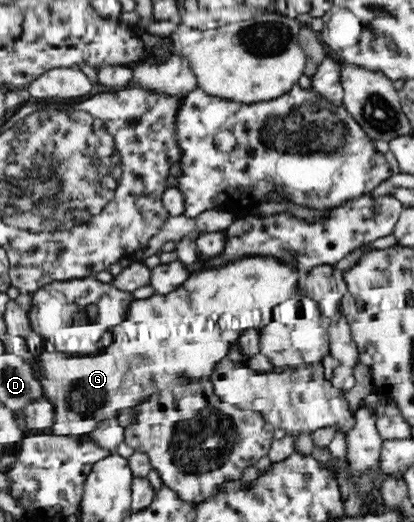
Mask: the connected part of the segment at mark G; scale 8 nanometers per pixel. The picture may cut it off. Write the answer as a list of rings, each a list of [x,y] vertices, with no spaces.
[[[242,255],[237,259],[232,259],[226,263],[222,263],[219,267],[208,267],[206,269],[197,269],[193,273],[189,274],[189,277],[183,282],[177,290],[170,291],[168,294],[153,294],[150,298],[144,300],[134,300],[130,306],[128,316],[122,324],[114,326],[114,344],[109,349],[104,350],[102,354],[92,359],[86,359],[81,357],[72,357],[70,354],[65,353],[39,353],[36,362],[32,364],[35,368],[35,374],[42,383],[42,389],[45,390],[45,397],[55,405],[56,408],[56,424],[52,426],[52,434],[56,436],[86,436],[94,432],[95,428],[98,428],[98,424],[102,421],[109,421],[112,418],[117,418],[119,413],[123,409],[130,409],[133,407],[140,407],[145,404],[154,394],[162,393],[163,390],[173,389],[174,386],[189,381],[198,381],[198,378],[204,378],[213,373],[218,365],[218,362],[225,360],[230,355],[232,346],[242,338],[243,334],[250,330],[262,331],[262,328],[266,326],[272,320],[273,308],[282,304],[286,300],[294,297],[294,294],[301,294],[303,292],[301,286],[301,280],[304,277],[301,270],[298,269],[298,265],[288,259],[281,259],[280,257],[274,257],[274,255],[266,256],[252,256]]]

